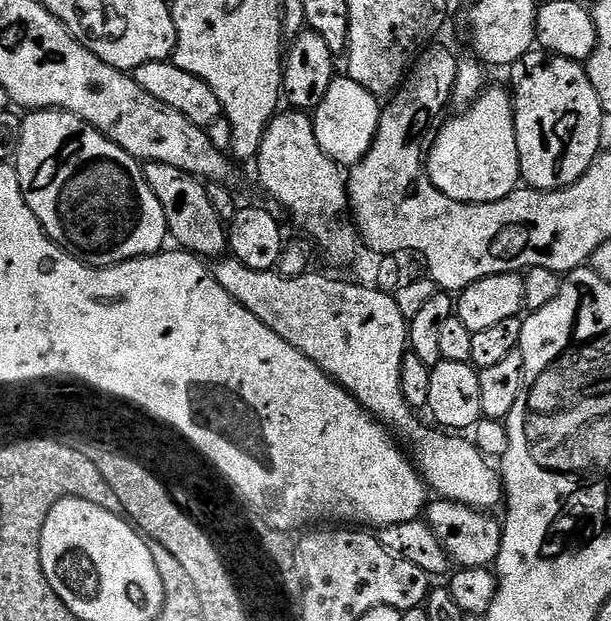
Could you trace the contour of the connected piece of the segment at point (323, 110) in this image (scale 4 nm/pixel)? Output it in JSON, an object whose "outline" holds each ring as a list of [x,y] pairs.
{"outline":[[[342,74],[335,78],[328,86],[328,94],[313,109],[312,119],[316,142],[320,142],[320,150],[328,154],[339,166],[353,166],[359,164],[374,141],[374,134],[378,129],[378,119],[382,117],[379,97],[373,96],[360,82],[351,80]]]}

